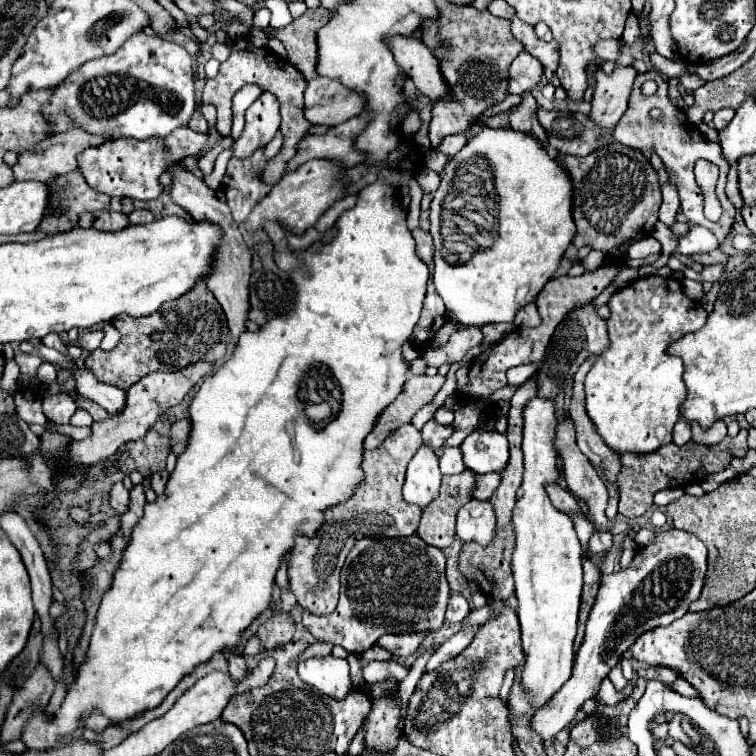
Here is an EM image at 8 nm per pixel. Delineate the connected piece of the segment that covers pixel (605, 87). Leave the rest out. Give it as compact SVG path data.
M628 65L612 75L598 73L596 75L596 89L592 95L592 111L590 115L598 125L604 129L614 129L620 117L628 109L628 99L634 87L638 71Z

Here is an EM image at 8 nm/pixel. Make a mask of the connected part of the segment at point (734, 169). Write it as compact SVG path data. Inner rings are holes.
M732 163L726 189L728 189L728 197L730 197L730 201L736 203L736 205L740 207L740 205L744 205L744 199L742 199L742 193L740 193L740 187L738 187L738 185L740 185L740 183L738 183L738 163Z

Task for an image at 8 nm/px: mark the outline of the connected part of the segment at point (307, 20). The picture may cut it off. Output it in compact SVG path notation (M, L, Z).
M308 9L302 17L298 17L288 29L272 29L268 37L276 37L284 43L288 51L288 59L304 73L306 79L320 77L316 73L318 65L318 41L316 31L332 19L332 9Z

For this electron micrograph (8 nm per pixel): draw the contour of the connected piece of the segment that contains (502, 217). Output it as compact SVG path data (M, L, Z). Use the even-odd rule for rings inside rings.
M484 125L466 143L466 147L462 151L458 151L454 157L450 157L450 161L444 167L442 183L440 183L440 187L434 193L434 199L430 203L430 235L434 237L434 263L436 263L432 281L436 285L436 291L444 299L448 317L454 323L464 323L464 325L512 323L520 305L526 305L528 301L532 301L532 297L536 297L542 291L542 287L554 277L564 251L568 249L568 245L576 237L576 223L572 217L572 179L570 179L568 171L564 169L564 165L560 165L560 159L550 157L548 151L544 149L544 145L534 135L520 133L520 131L514 131L510 127L494 129L494 127Z

